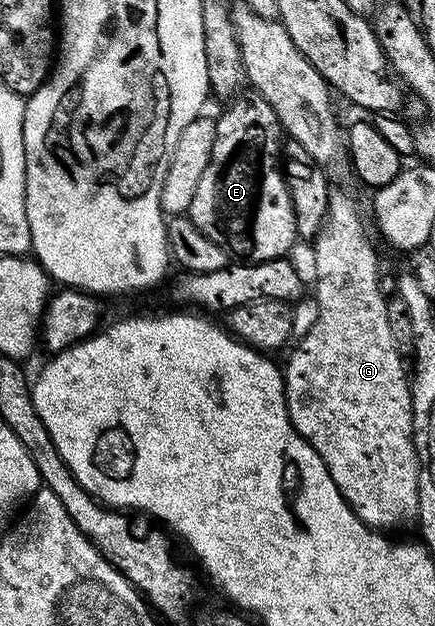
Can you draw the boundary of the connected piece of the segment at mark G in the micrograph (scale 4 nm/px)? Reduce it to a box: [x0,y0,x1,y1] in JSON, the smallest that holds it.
[284,192,418,531]

